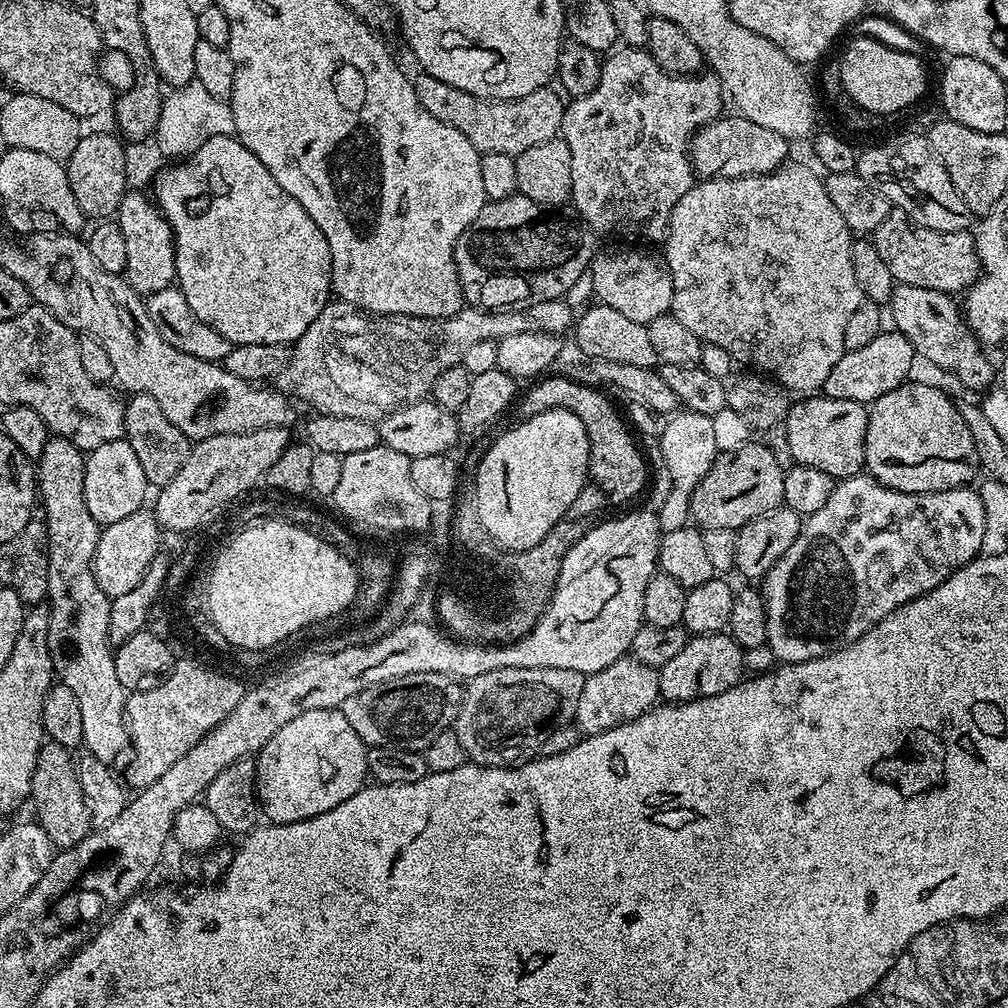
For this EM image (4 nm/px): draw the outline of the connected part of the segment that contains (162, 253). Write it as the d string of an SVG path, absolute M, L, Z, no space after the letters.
M125 191L114 219L126 238L126 266L122 273L132 289L142 298L158 294L158 290L173 287L176 279L176 243L168 220L161 216L159 208L147 195Z

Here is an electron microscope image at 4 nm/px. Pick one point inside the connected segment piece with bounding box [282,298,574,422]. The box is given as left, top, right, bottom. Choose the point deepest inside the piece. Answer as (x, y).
(354, 364)

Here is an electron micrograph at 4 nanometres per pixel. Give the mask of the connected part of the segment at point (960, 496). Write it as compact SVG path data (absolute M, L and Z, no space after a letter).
M867 474L841 479L836 489L830 494L826 506L822 506L822 510L814 510L814 514L807 516L801 523L798 538L794 538L794 546L790 546L790 550L786 550L786 554L782 554L780 561L762 577L762 595L768 630L767 651L772 651L780 664L801 664L819 656L829 655L841 646L854 643L858 638L862 638L862 634L869 632L875 624L882 622L882 618L898 610L898 606L934 590L934 586L940 586L942 582L946 582L946 578L950 578L954 570L966 566L981 555L985 531L986 509L975 487L951 488L941 492L899 492L893 488L887 488L884 484L879 484L873 476Z

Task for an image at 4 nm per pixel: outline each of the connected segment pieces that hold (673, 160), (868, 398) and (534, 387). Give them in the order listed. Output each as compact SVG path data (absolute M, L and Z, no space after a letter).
M612 54L601 63L600 81L598 86L590 94L578 96L567 101L562 126L560 127L562 138L566 146L570 146L570 170L572 171L572 198L571 203L576 204L575 211L581 220L597 234L603 232L613 232L616 236L633 236L636 240L656 240L663 241L668 234L668 223L670 214L674 206L678 206L678 198L686 194L694 183L694 173L692 170L692 157L690 155L690 145L693 136L700 129L707 126L711 120L719 120L722 115L724 100L726 104L726 93L721 85L720 79L715 74L701 75L699 78L677 78L671 76L666 70L662 70L657 64L649 63L648 80L624 80L624 60L617 54Z
M882 330L878 338L866 346L842 354L824 382L823 395L871 406L875 400L882 398L882 394L890 394L890 390L906 383L911 377L908 375L912 372L912 363L917 363L917 360L917 354L903 332Z
M553 374L545 375L543 378L537 379L535 382L529 383L527 385L528 388L519 393L518 399L515 401L514 404L514 412L516 408L516 417L517 421L521 420L529 420L530 418L534 418L534 414L542 414L546 410L550 410L551 408L561 408L562 410L566 410L570 414L574 414L574 418L578 418L578 422L582 422L582 426L586 426L586 434L588 435L588 478L585 483L584 489L580 491L578 494L578 498L573 502L570 506L570 510L568 511L567 519L569 520L577 520L578 518L582 518L583 516L593 516L595 512L604 512L605 510L609 510L608 508L612 508L615 504L624 504L627 500L632 500L635 498L636 495L639 494L640 491L644 488L644 479L647 478L648 472L644 469L644 456L645 453L642 451L640 453L640 448L636 445L636 440L632 437L632 432L630 429L624 425L624 420L620 417L620 412L618 409L615 408L614 405L611 404L610 401L607 400L606 397L603 396L602 393L599 392L596 388L591 388L588 384L579 384L576 380L571 380L568 376L552 376Z

